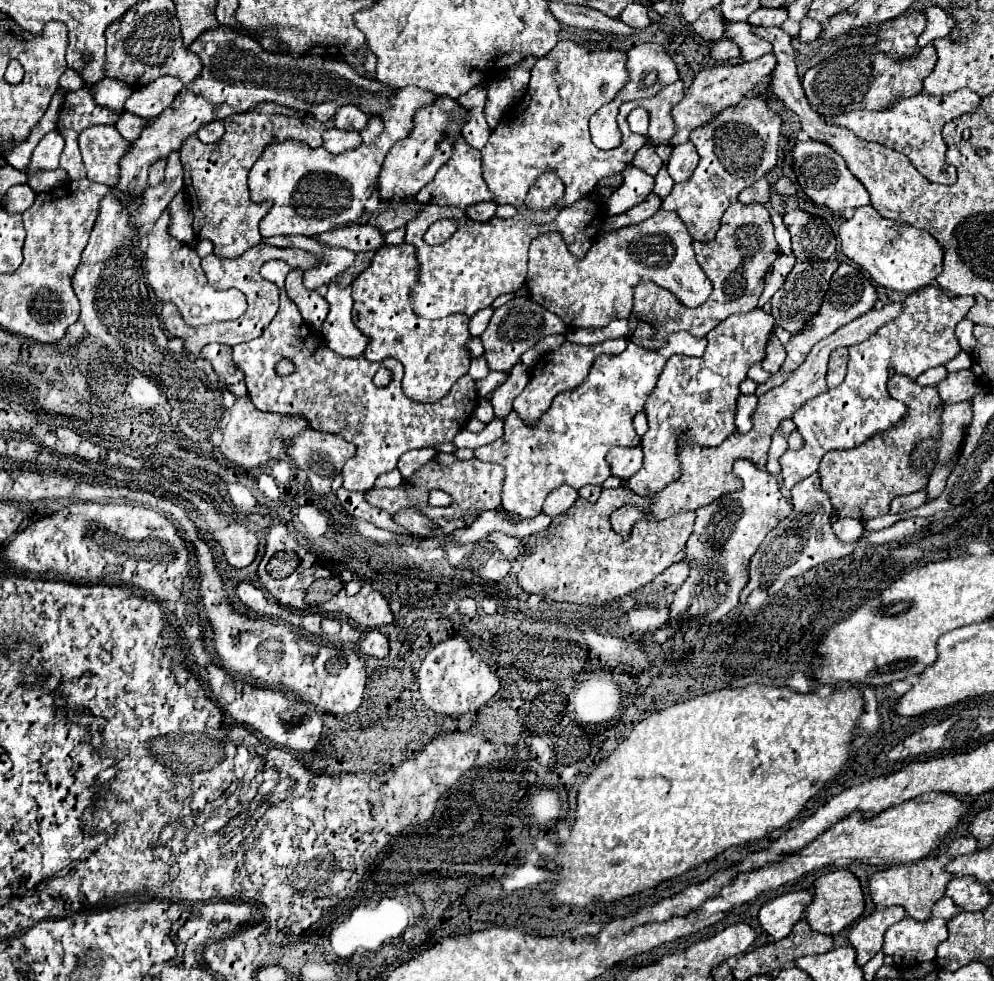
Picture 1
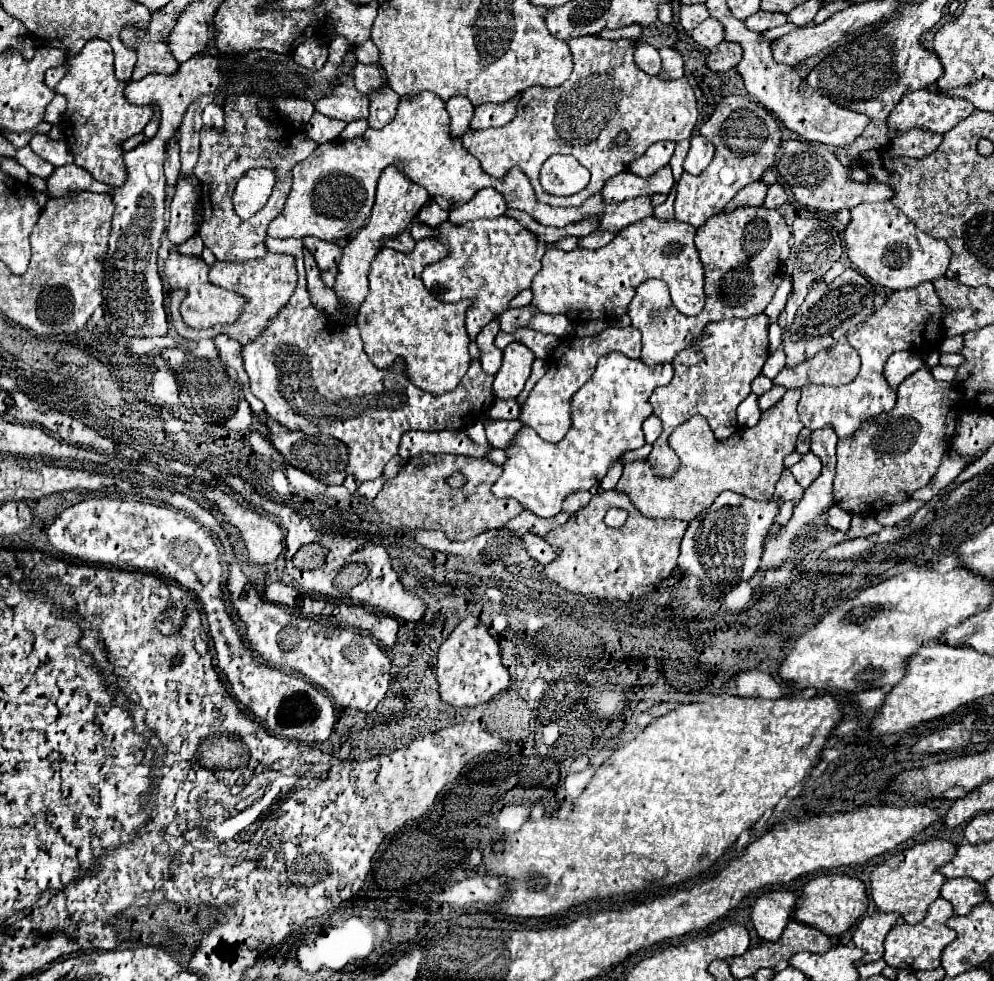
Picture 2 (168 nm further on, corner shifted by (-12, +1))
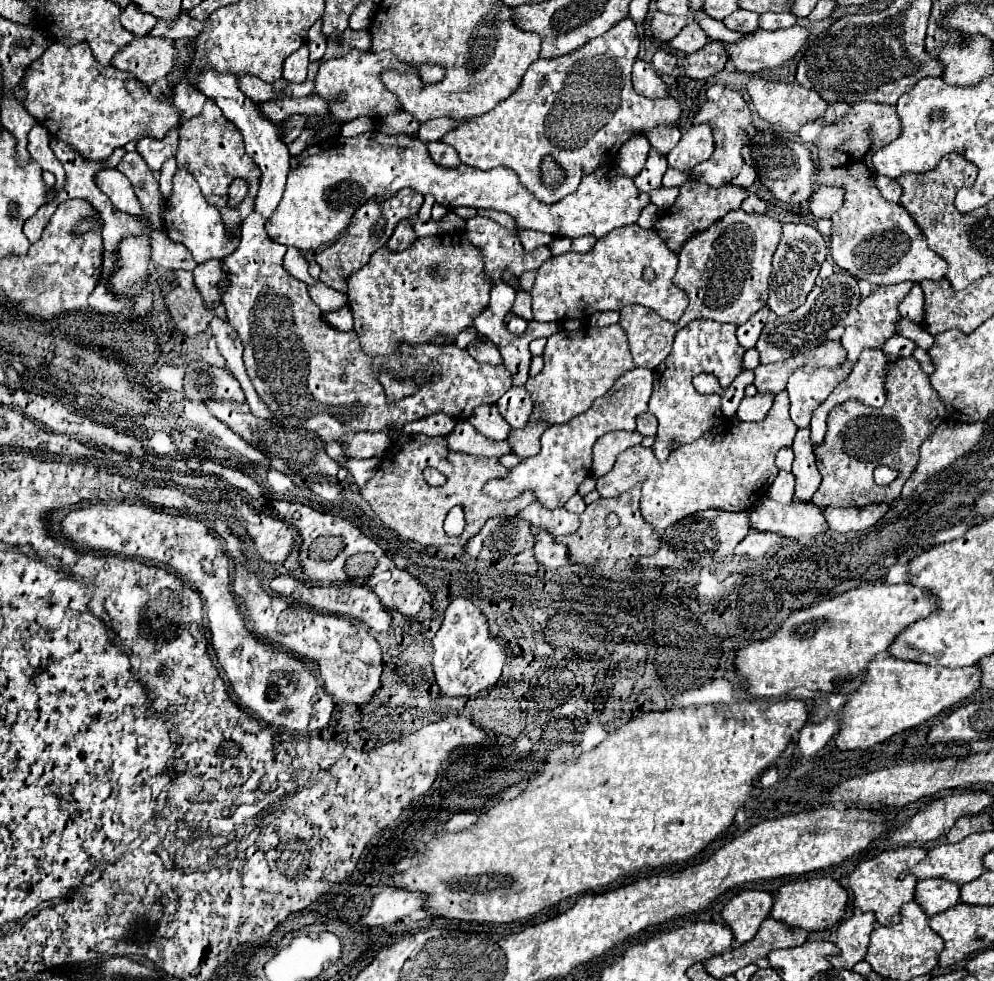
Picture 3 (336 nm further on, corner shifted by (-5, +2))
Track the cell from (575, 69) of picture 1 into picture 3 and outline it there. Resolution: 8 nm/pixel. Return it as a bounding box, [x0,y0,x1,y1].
[443,18,681,204]

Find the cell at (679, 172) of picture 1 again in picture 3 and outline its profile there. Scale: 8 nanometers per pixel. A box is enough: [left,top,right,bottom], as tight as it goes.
[667,124,713,170]

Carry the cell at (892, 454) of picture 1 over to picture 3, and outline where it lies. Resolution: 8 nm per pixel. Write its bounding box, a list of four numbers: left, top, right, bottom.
[813,358,948,508]

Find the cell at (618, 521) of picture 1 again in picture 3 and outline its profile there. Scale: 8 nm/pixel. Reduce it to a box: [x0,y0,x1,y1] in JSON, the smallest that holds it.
[597,390,797,532]

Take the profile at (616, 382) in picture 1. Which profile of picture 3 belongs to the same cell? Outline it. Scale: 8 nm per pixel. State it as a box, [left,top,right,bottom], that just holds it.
[485,368,653,510]

